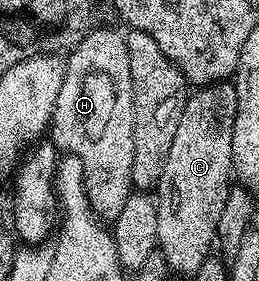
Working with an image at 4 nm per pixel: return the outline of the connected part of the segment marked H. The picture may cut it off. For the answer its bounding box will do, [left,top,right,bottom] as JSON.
[49,27,133,221]

